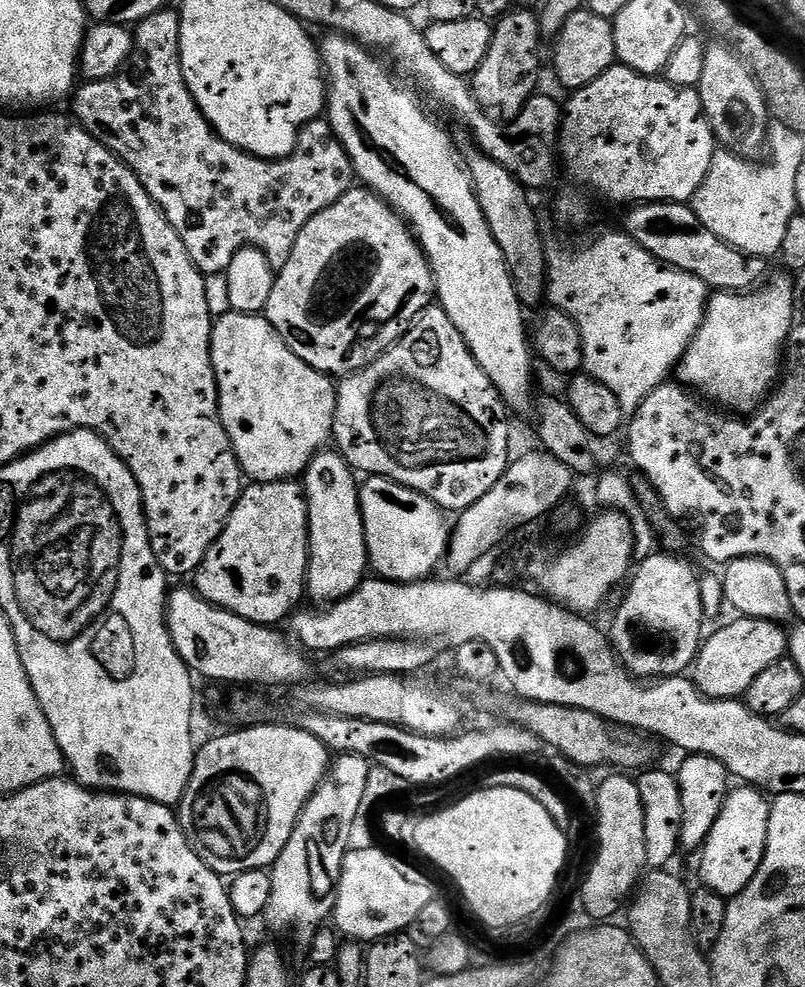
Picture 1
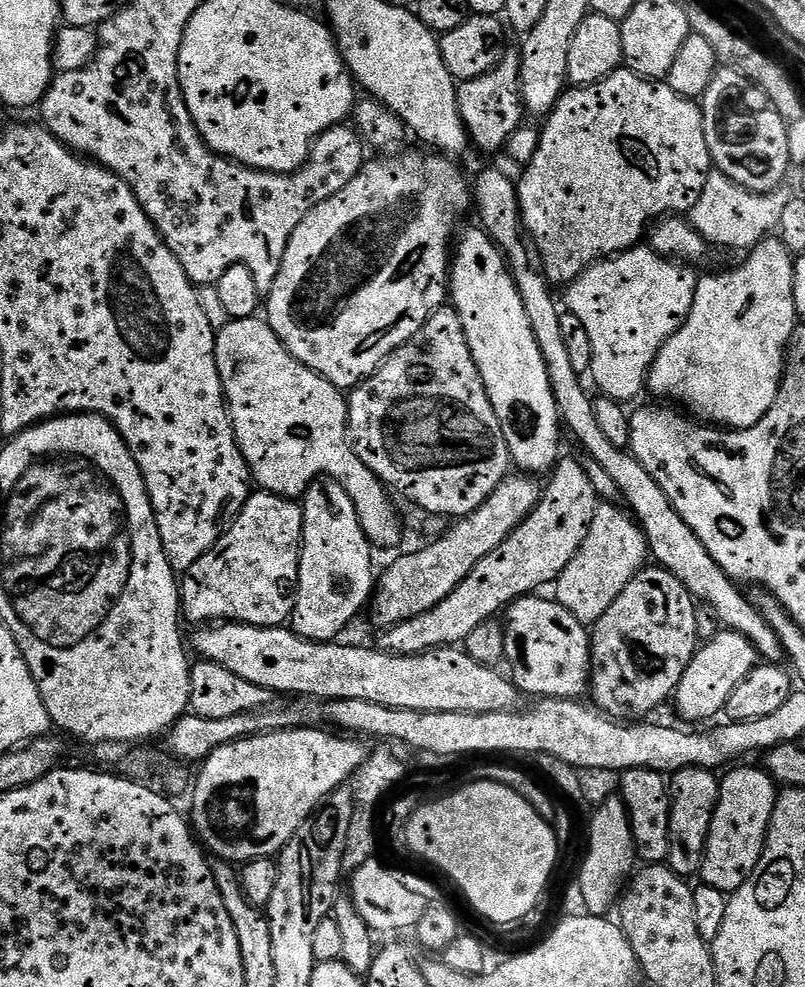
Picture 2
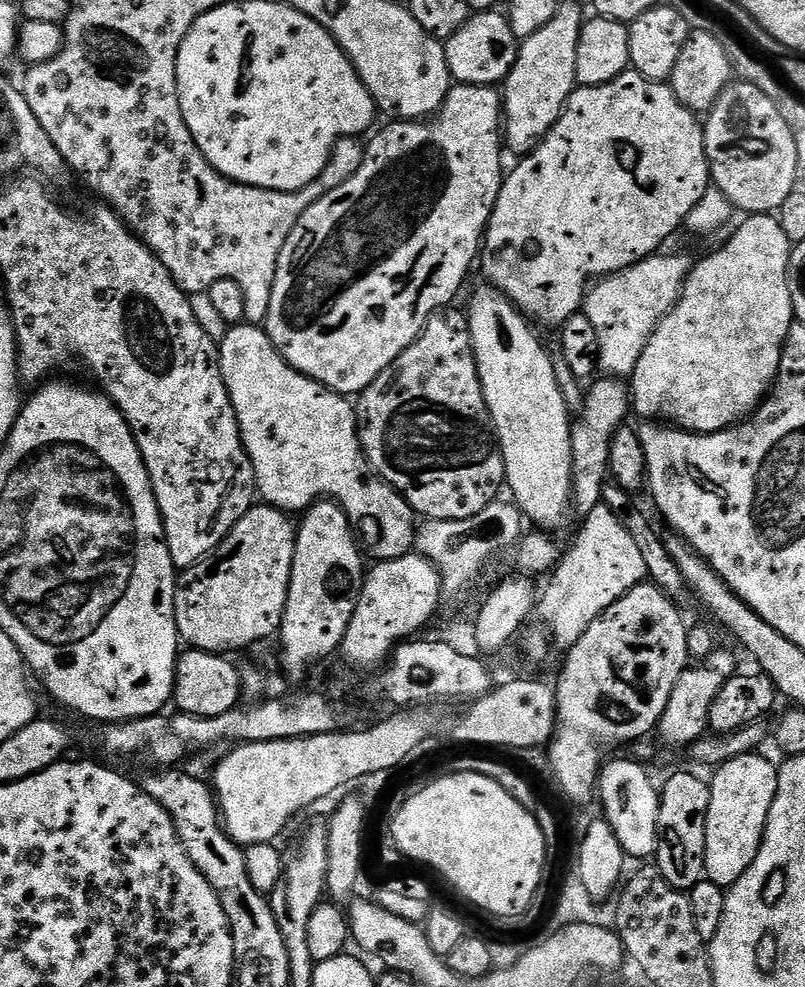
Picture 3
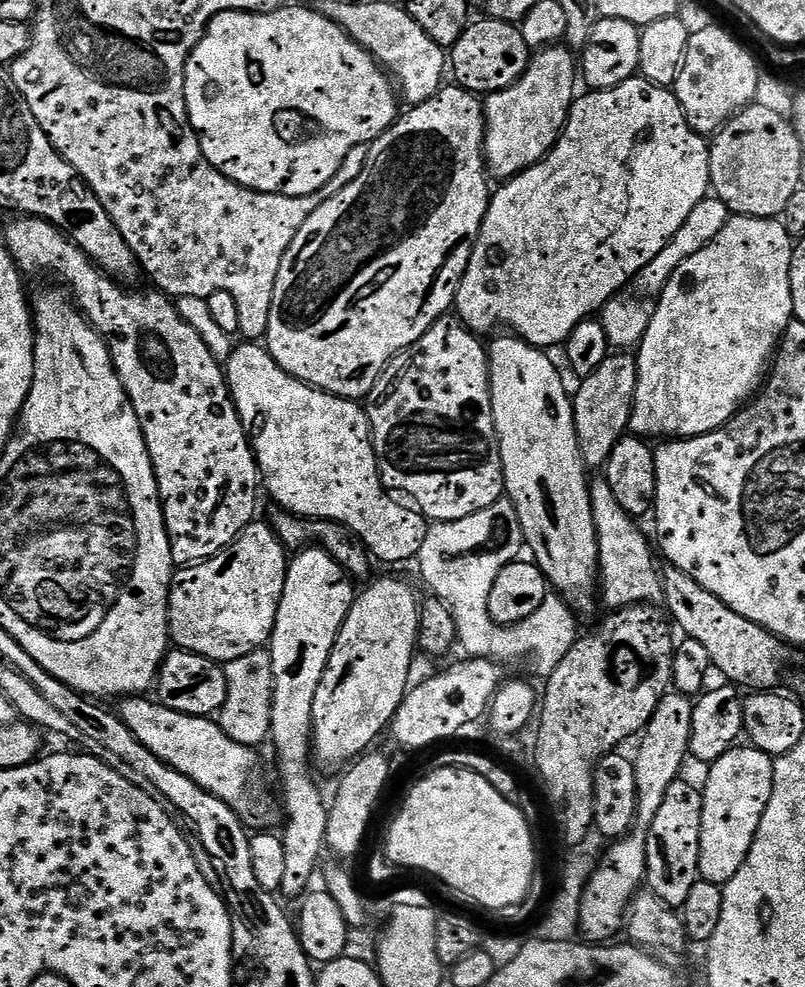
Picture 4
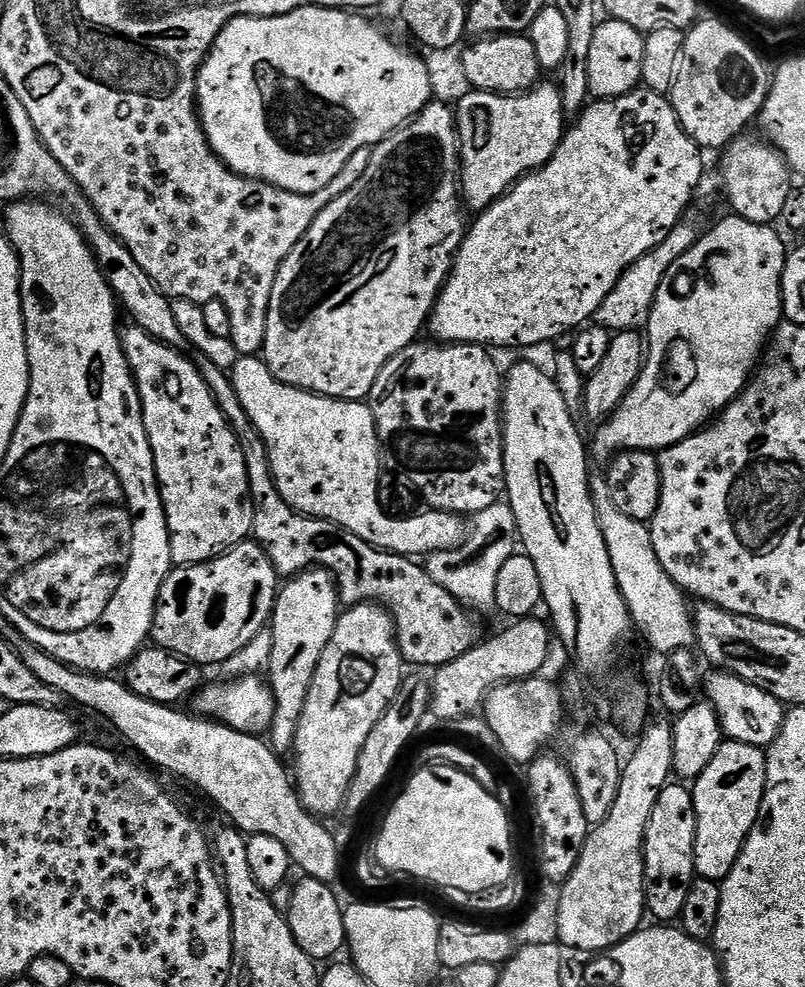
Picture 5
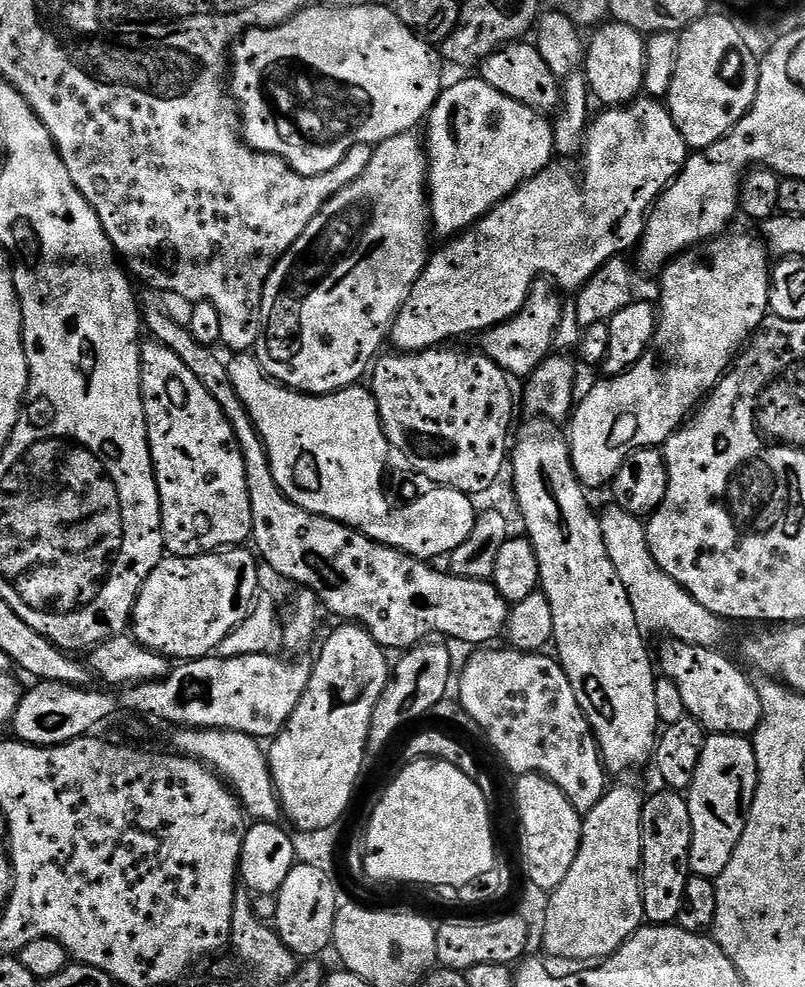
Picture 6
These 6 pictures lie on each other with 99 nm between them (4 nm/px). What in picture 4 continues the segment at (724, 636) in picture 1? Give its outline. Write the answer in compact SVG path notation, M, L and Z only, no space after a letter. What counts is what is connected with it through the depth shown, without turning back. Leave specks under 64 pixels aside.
M669 690L658 702L658 710L650 718L639 737L640 749L634 755L634 774L636 775L636 822L634 831L627 838L621 838L607 845L606 851L599 857L598 863L592 869L584 893L581 896L580 920L578 932L588 942L608 942L616 931L623 929L628 915L628 904L636 895L638 889L646 880L646 853L648 852L648 828L654 822L654 814L658 814L658 806L666 798L666 790L675 780L681 779L684 768L684 759L689 759L690 753L690 726L692 725L693 701L684 694Z

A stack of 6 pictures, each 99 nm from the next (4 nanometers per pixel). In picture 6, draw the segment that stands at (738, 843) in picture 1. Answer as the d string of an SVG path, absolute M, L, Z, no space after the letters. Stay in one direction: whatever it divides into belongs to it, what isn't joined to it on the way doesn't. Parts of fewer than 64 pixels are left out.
M712 734L705 739L700 748L694 782L686 793L692 823L688 863L691 875L715 880L726 866L730 866L730 858L734 858L734 850L746 830L757 786L758 766L748 736Z

